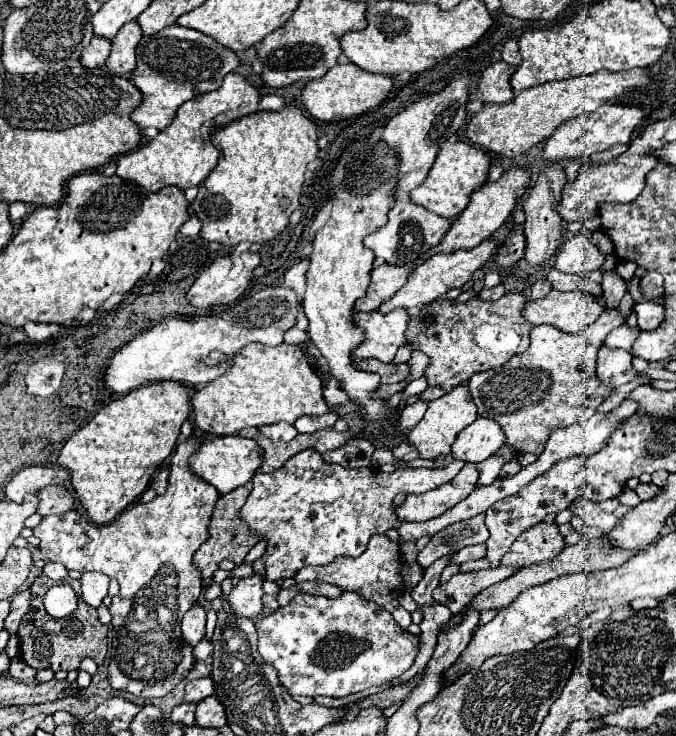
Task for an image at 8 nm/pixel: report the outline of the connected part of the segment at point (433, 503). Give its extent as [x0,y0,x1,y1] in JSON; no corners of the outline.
[394,463,478,523]

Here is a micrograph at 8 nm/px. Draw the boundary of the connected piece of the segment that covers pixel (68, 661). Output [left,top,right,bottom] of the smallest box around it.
[18,575,108,671]

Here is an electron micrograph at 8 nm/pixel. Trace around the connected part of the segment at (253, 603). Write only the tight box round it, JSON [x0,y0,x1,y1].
[228,573,264,617]

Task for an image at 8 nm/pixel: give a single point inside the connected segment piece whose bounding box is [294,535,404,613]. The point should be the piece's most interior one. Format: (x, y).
(377, 573)

